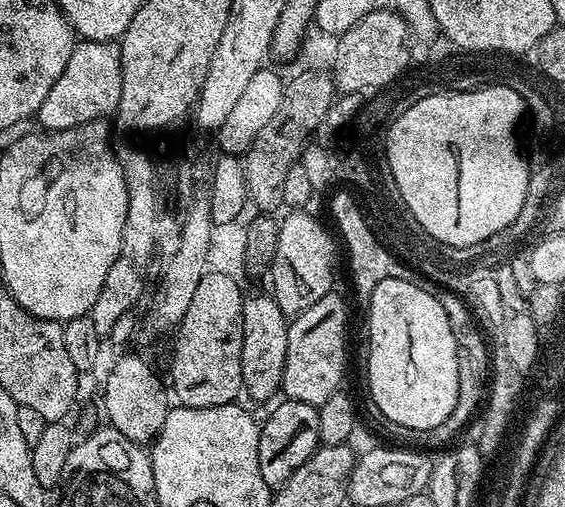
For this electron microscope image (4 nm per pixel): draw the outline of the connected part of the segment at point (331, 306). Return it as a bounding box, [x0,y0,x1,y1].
[282,294,347,405]

